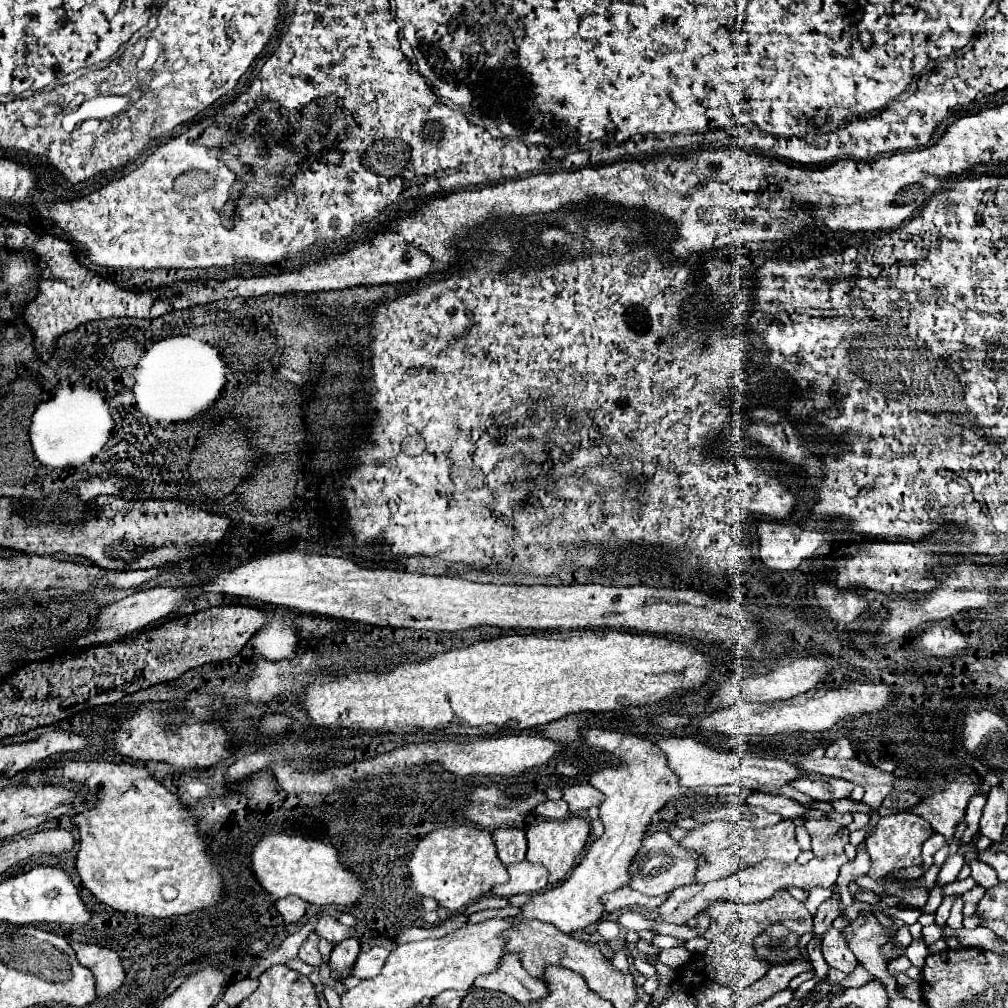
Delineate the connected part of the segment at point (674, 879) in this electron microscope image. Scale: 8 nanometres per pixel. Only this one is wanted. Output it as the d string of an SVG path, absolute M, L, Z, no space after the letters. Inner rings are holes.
M653 833L643 839L643 847L639 849L637 857L633 859L631 871L631 889L641 891L643 895L663 895L671 893L677 887L695 883L695 871L699 867L699 857L691 853L691 849L683 849L679 841L675 841L669 833Z

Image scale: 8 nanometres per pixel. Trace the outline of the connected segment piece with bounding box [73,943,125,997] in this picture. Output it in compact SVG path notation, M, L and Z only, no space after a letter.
M73 943L73 949L77 953L79 963L95 973L99 997L107 997L123 987L125 969L121 965L121 957L113 949L81 943Z

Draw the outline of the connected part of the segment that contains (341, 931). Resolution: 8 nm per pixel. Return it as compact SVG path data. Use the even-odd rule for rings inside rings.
M325 915L317 923L317 935L323 937L323 939L327 939L327 941L331 941L333 945L337 945L337 941L343 941L343 939L351 937L351 929L345 927L345 925L341 925L335 917Z

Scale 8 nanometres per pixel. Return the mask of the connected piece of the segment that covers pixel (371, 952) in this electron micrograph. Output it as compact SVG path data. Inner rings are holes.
M371 947L367 951L359 953L359 959L353 967L353 975L359 979L371 979L377 977L389 957L389 951L385 947Z

